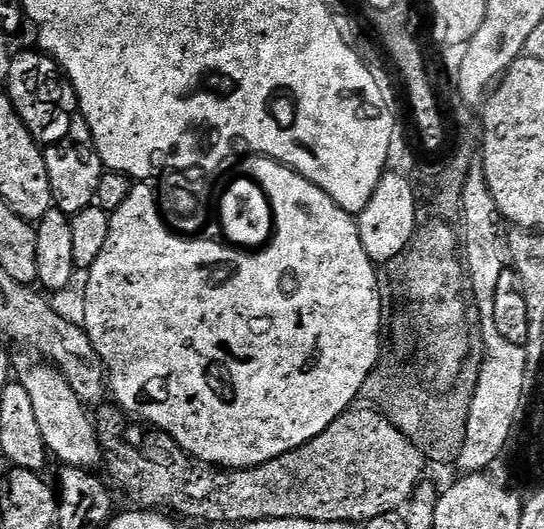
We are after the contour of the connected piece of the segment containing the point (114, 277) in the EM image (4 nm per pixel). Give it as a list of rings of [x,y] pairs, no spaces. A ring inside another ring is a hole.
[[[259,160],[250,162],[248,169],[251,174],[258,175],[258,180],[262,181],[262,190],[258,190],[258,186],[254,186],[254,178],[250,178],[250,174],[234,174],[234,179],[221,191],[219,202],[209,209],[208,213],[210,213],[211,219],[209,218],[208,236],[183,236],[173,229],[170,231],[166,227],[165,220],[162,219],[163,211],[160,209],[160,198],[155,187],[153,190],[150,184],[131,185],[128,200],[124,200],[124,204],[120,204],[120,208],[116,208],[111,213],[108,241],[104,243],[104,252],[100,252],[100,260],[96,260],[96,264],[92,264],[85,275],[85,278],[87,277],[86,299],[82,302],[82,318],[80,317],[81,325],[85,329],[88,340],[92,340],[92,348],[96,348],[100,360],[106,366],[108,390],[112,398],[114,394],[113,401],[121,406],[127,415],[133,416],[135,414],[136,417],[151,422],[156,429],[163,430],[178,445],[177,449],[179,451],[189,454],[192,458],[210,462],[213,466],[225,466],[232,470],[243,470],[249,466],[259,466],[268,460],[276,460],[276,456],[284,456],[284,452],[292,452],[296,448],[308,444],[308,440],[320,436],[320,432],[324,432],[324,428],[331,426],[337,418],[359,401],[358,393],[361,385],[364,384],[364,380],[368,379],[369,373],[372,372],[378,362],[379,355],[384,350],[384,345],[382,345],[382,326],[384,330],[382,294],[378,291],[378,274],[374,271],[377,270],[376,263],[368,256],[368,252],[364,252],[364,244],[360,244],[360,232],[358,231],[355,215],[349,214],[344,208],[340,208],[319,186],[312,184],[307,178],[300,176],[294,169],[283,165],[281,162],[272,163],[271,161]],[[210,239],[220,242],[222,246],[210,246]]]

